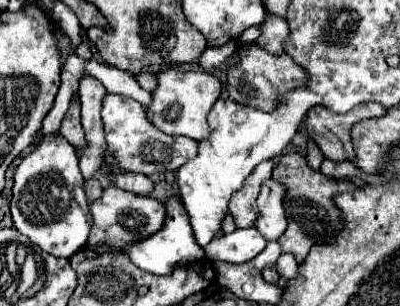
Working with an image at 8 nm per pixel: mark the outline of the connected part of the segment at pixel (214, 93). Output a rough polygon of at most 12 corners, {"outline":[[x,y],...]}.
{"outline":[[171,66],[147,118],[165,134],[203,140],[221,82]]}

